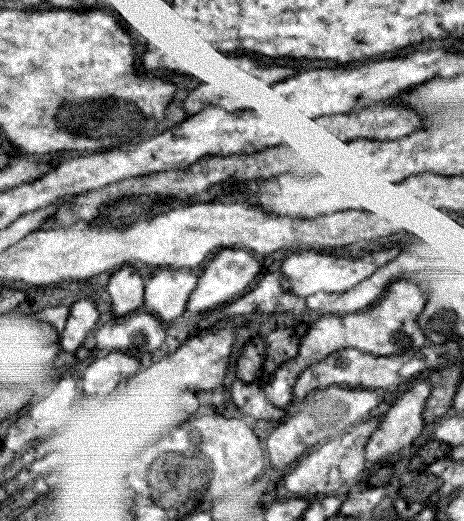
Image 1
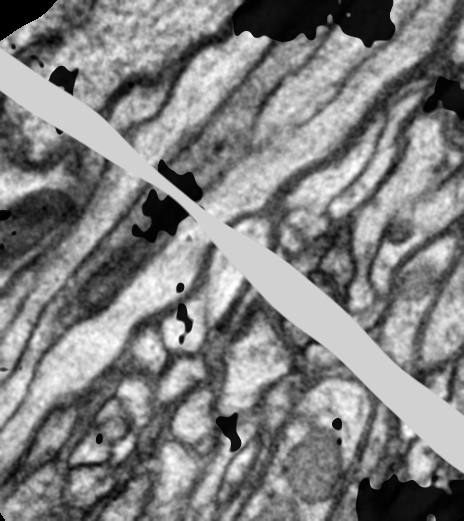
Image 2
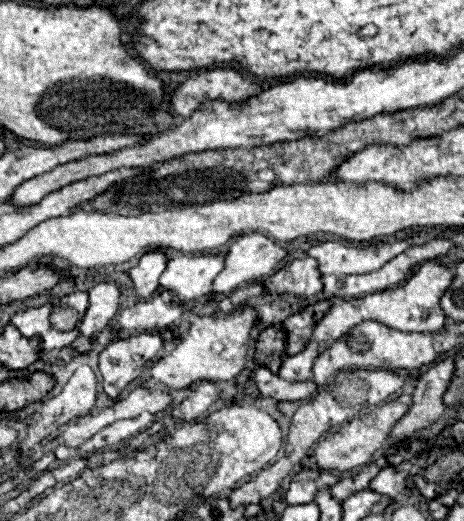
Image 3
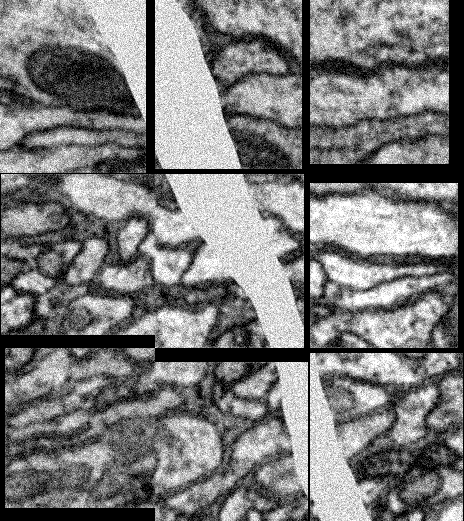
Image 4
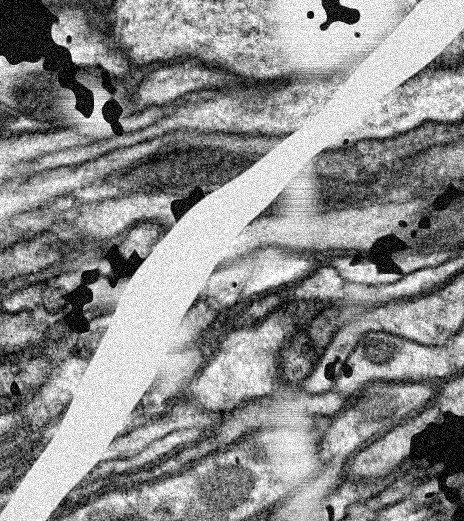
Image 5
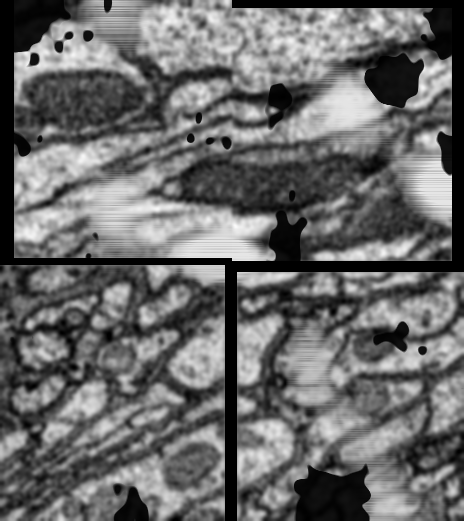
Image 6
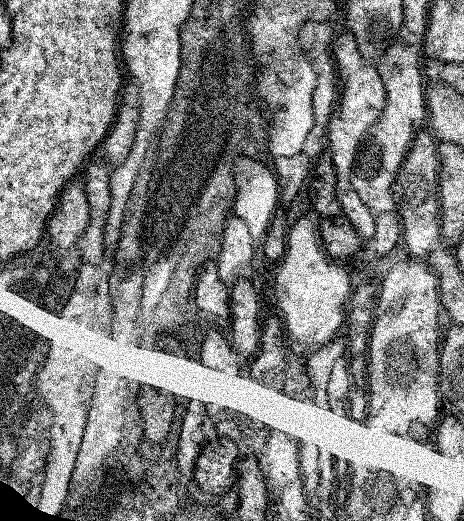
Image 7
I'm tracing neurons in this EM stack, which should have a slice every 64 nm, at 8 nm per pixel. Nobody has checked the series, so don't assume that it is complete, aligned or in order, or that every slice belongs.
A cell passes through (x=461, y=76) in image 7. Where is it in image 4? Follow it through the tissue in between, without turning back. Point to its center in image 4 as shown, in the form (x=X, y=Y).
(x=455, y=389)

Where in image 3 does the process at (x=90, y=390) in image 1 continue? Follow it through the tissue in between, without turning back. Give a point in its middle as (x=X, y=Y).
(x=120, y=363)

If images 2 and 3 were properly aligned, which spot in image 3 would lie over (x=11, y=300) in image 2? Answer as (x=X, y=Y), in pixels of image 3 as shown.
(x=50, y=156)

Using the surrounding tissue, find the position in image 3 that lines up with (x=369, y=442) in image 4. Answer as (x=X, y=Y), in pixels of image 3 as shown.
(x=394, y=430)

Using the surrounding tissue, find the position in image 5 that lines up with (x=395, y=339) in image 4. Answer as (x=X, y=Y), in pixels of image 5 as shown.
(x=427, y=327)

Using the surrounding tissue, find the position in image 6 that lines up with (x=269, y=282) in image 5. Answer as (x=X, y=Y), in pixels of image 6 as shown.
(x=260, y=281)

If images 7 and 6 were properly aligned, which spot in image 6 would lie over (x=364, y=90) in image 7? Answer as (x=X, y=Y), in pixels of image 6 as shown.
(x=436, y=306)

